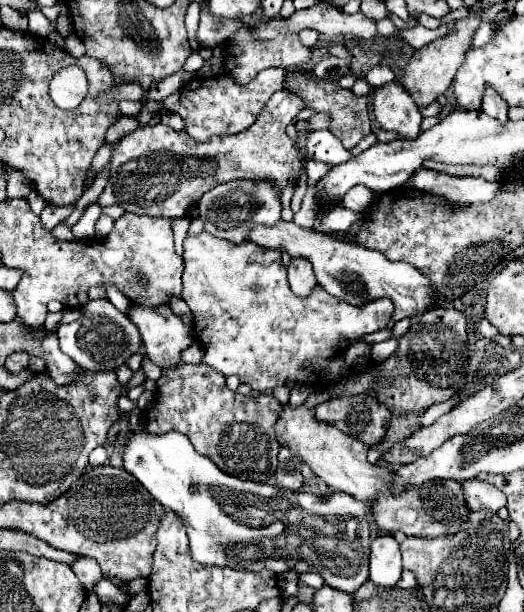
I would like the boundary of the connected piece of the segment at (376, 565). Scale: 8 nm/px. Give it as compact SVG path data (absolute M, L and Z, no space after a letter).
M380 535L370 547L370 579L380 587L394 587L402 573L398 543L392 535Z

